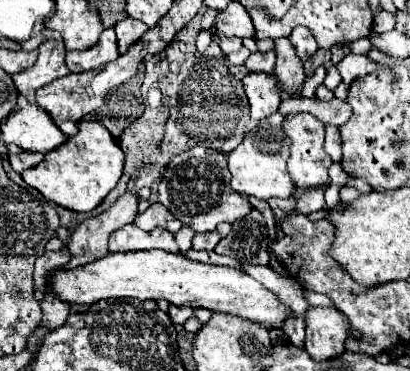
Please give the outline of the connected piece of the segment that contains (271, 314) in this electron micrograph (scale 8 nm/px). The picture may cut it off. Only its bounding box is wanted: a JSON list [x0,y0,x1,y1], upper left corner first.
[47,251,291,329]

